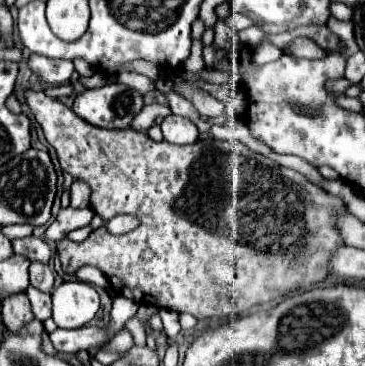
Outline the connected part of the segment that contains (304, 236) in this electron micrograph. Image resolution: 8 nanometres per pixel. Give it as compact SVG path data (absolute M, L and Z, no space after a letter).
M28 92L26 94L26 102L36 118L36 122L42 126L44 136L48 140L50 146L54 146L58 162L62 172L68 172L74 180L82 180L90 186L92 194L90 194L90 208L102 216L104 220L110 220L112 216L118 214L132 214L140 220L138 228L134 228L132 232L122 235L110 234L106 227L100 227L84 240L84 242L72 242L67 238L57 242L57 254L60 262L62 262L62 270L68 274L74 274L80 266L92 264L96 268L100 268L116 294L124 296L124 298L132 298L134 302L142 304L142 306L160 306L166 310L174 310L174 312L188 312L198 320L204 318L230 318L230 316L240 316L242 312L248 312L252 306L260 306L264 302L276 300L276 298L284 298L290 292L294 292L296 288L306 288L312 282L320 282L328 276L328 258L332 258L332 250L336 250L336 246L342 246L340 236L334 230L334 220L338 212L346 212L344 204L340 198L326 194L322 188L314 186L312 182L308 182L302 174L284 168L272 160L268 160L266 156L254 154L250 152L242 142L234 140L214 140L214 138L206 138L206 140L198 140L190 146L174 146L170 142L154 142L150 140L144 132L134 132L134 130L106 130L106 128L98 128L92 126L88 122L84 122L80 116L76 116L66 104L62 104L58 98L50 98L46 92Z

